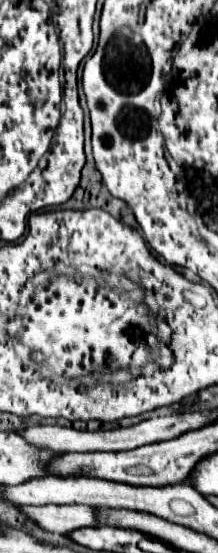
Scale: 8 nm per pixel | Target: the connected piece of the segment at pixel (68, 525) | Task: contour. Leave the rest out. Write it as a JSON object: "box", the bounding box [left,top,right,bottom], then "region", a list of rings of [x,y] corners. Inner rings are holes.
{"box":[22,505,100,535],"region":[[[42,505],[22,507],[22,513],[36,521],[42,529],[68,535],[80,527],[98,527],[100,517],[90,505]]]}

